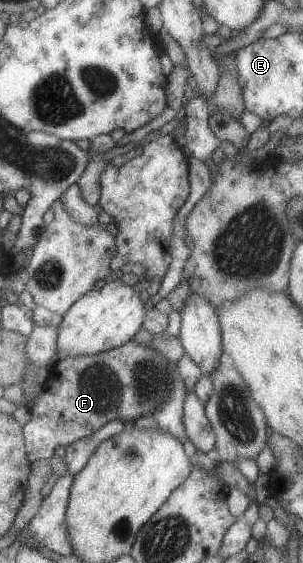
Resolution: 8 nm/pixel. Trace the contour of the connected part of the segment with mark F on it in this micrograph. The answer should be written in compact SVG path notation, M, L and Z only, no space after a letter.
M134 339L119 347L88 356L60 356L51 364L46 380L40 385L40 392L34 404L29 407L30 419L22 426L24 448L29 462L49 459L57 445L67 447L78 439L89 437L102 425L113 420L135 421L141 416L154 412L168 399L172 387L168 359L157 353L151 346Z

